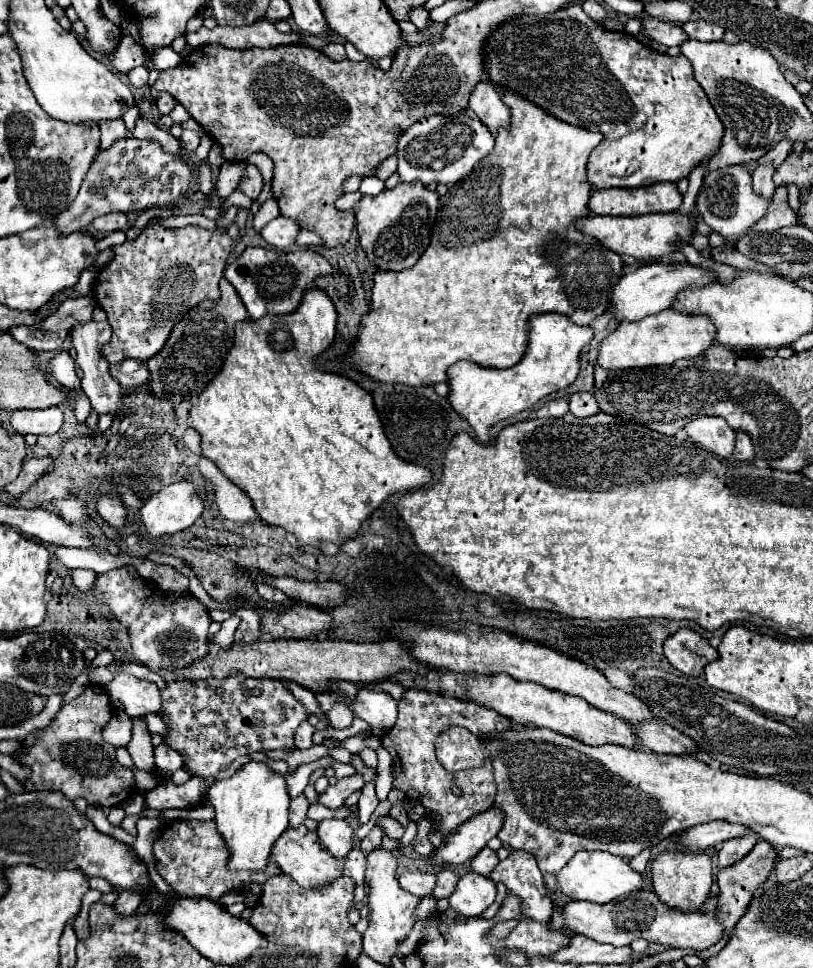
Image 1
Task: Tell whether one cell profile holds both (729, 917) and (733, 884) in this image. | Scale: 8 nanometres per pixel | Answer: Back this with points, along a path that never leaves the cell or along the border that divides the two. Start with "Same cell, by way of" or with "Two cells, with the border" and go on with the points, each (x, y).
Same cell, by way of (735, 916), (729, 900)

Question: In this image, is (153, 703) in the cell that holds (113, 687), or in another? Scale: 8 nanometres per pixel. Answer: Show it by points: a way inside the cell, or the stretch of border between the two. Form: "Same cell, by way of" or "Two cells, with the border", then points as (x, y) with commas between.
Same cell, by way of (135, 690)

